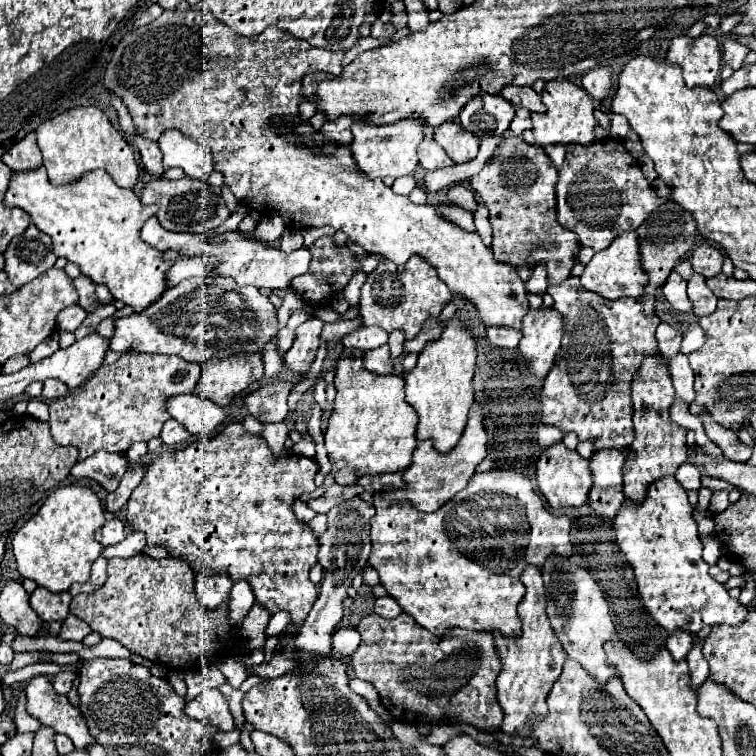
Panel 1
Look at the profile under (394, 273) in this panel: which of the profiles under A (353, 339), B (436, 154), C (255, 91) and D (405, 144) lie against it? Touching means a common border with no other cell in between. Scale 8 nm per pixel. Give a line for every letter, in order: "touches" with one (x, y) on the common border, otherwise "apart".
A: touches (377, 325)
B: apart
C: touches (430, 266)
D: apart

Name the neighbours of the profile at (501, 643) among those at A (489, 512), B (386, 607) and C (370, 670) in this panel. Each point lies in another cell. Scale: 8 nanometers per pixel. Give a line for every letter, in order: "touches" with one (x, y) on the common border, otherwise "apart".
A: touches (519, 602)
B: apart
C: touches (496, 679)

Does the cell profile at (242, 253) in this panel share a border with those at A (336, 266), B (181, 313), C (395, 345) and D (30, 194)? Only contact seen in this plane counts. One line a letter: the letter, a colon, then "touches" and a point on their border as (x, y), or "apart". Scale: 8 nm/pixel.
A: touches (305, 272)
B: touches (236, 281)
C: apart
D: touches (141, 236)

